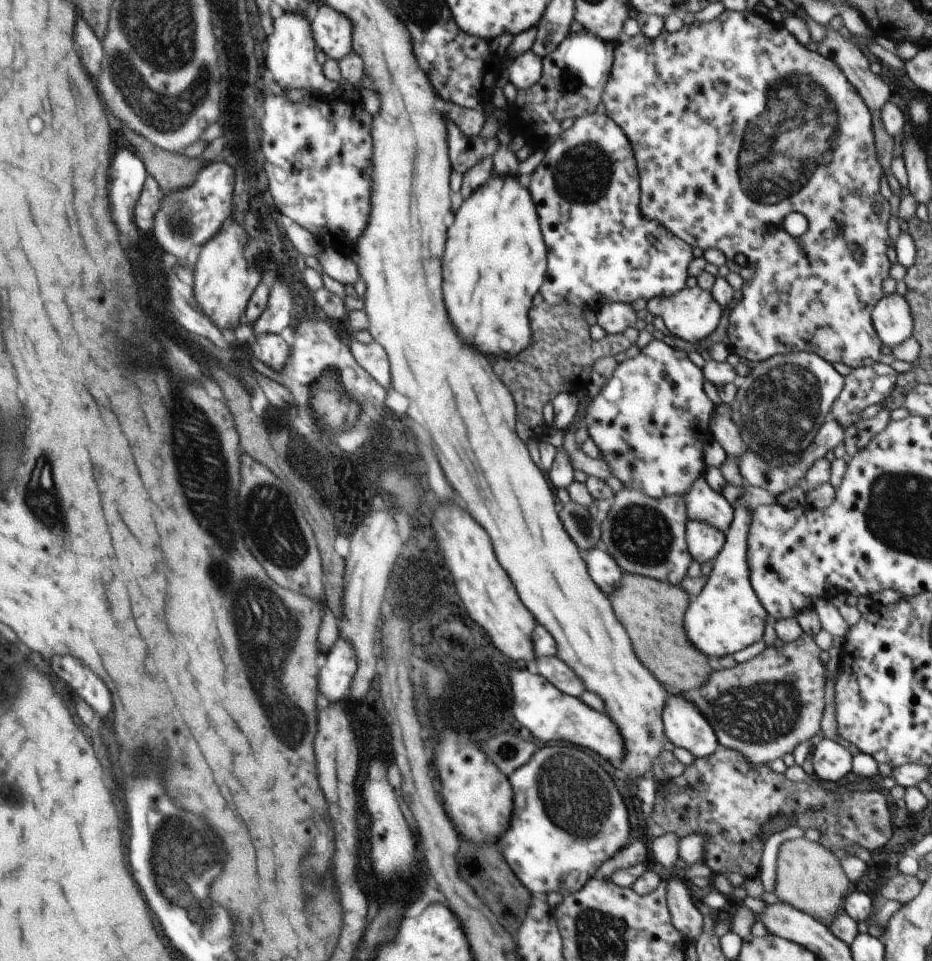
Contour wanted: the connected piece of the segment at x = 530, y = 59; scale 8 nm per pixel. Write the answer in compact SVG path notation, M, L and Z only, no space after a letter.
M529 50L512 60L507 78L516 89L527 90L540 81L542 72L542 58Z

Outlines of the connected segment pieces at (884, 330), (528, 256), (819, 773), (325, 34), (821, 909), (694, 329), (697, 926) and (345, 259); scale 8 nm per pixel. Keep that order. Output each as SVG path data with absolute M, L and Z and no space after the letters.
M896 292L884 295L871 315L873 329L883 345L894 348L913 334L911 309Z
M493 175L462 202L452 226L448 228L442 272L448 316L468 344L486 354L510 360L530 346L530 311L533 296L539 292L547 274L547 249L536 204L526 180L514 175Z
M822 736L812 751L814 778L836 783L852 771L852 754L842 742L834 742Z
M327 5L314 8L310 20L313 40L330 59L340 61L352 50L350 20Z
M802 837L785 841L780 846L775 892L779 903L788 904L828 925L842 911L843 901L852 888L839 859L820 842Z
M698 286L695 288L685 287L673 296L651 299L648 301L647 309L654 317L662 318L670 334L690 343L698 343L709 337L718 328L724 311L712 299L710 291L703 290Z
M675 874L667 880L668 889L667 889L667 904L669 907L669 912L671 915L671 922L674 926L674 929L686 940L685 943L690 943L693 941L698 941L698 938L702 935L703 932L703 915L699 912L696 906L692 902L690 895L690 889L688 885L685 884L685 878L683 881L676 877Z
M324 246L322 255L318 258L322 266L323 275L338 281L340 284L353 285L359 280L359 273L350 256L342 254L331 247Z

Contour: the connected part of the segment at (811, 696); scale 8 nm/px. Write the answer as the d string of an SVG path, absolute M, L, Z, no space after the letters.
M803 633L797 640L784 643L782 648L766 648L758 656L736 664L730 670L713 670L707 682L698 690L698 698L688 700L706 718L716 734L718 743L744 756L749 764L767 765L785 754L791 754L800 743L810 741L816 734L821 734L821 720L826 702L825 666L820 661L821 650L815 638Z

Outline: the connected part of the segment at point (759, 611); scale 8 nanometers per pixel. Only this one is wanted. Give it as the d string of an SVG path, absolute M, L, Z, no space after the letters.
M744 484L744 494L734 502L733 520L725 533L725 544L712 566L706 586L698 596L690 595L683 617L688 641L702 655L724 657L763 640L767 613L756 597L749 580L747 564L747 535L753 511L761 505L775 504L776 498L759 487Z

